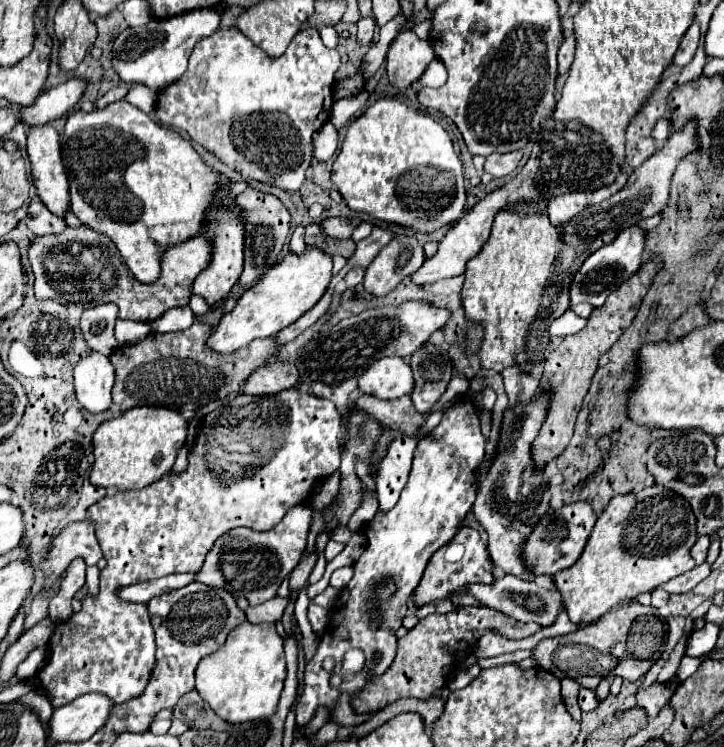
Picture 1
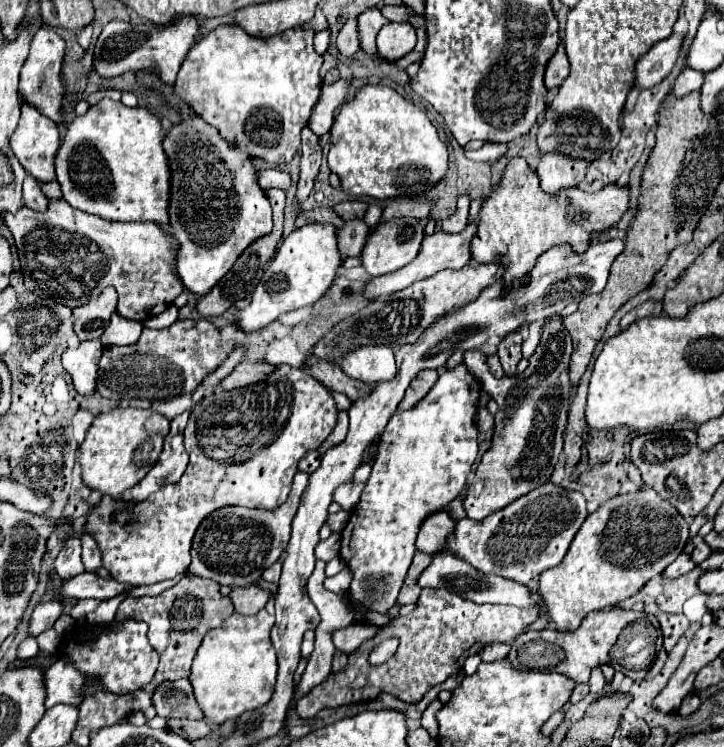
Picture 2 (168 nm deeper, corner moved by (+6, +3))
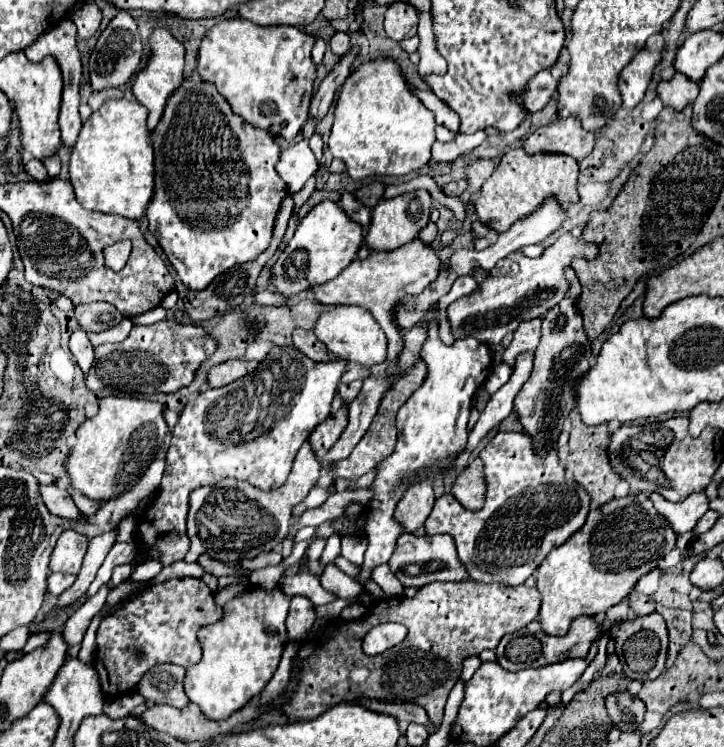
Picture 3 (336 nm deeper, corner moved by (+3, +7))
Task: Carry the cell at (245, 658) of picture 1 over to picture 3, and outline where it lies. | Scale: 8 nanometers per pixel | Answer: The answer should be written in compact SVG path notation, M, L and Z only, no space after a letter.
M250 587L238 593L224 605L224 615L218 623L206 625L198 631L202 659L186 669L184 691L192 703L210 719L228 719L256 697L272 679L286 639L286 615L290 597L280 589L266 591Z

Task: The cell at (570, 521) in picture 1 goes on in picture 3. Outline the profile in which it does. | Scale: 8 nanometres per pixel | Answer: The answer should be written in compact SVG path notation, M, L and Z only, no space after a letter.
M498 431L478 457L484 463L484 507L478 511L470 511L462 507L462 503L454 495L442 495L440 499L436 499L436 505L428 515L424 529L428 535L448 533L454 537L458 559L464 563L472 581L520 585L536 571L536 567L554 547L562 545L584 525L586 515L590 511L590 497L576 481L568 481L564 477L564 467L558 461L556 447L546 449L546 455L538 455L532 437L526 433Z

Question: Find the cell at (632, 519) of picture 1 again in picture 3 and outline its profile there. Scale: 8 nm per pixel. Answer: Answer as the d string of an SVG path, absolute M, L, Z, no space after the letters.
M624 497L624 499L614 499L594 511L588 513L588 519L584 527L568 539L568 543L562 543L560 547L554 547L544 563L538 567L538 577L536 577L536 589L542 593L542 607L540 607L540 625L546 635L566 635L570 629L572 619L580 615L596 615L602 611L608 611L612 605L618 605L638 583L642 575L652 571L660 559L676 545L676 531L672 531L670 523L666 521L664 515L660 515L650 499L634 499Z

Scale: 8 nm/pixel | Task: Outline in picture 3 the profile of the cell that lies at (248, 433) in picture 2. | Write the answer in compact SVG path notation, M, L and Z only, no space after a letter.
M292 345L272 347L250 375L190 399L172 429L162 485L152 505L140 513L138 537L144 539L146 555L160 553L164 565L184 559L188 495L196 487L234 477L250 481L262 491L278 489L286 481L300 445L330 415L330 403L346 367L346 359L312 363Z

